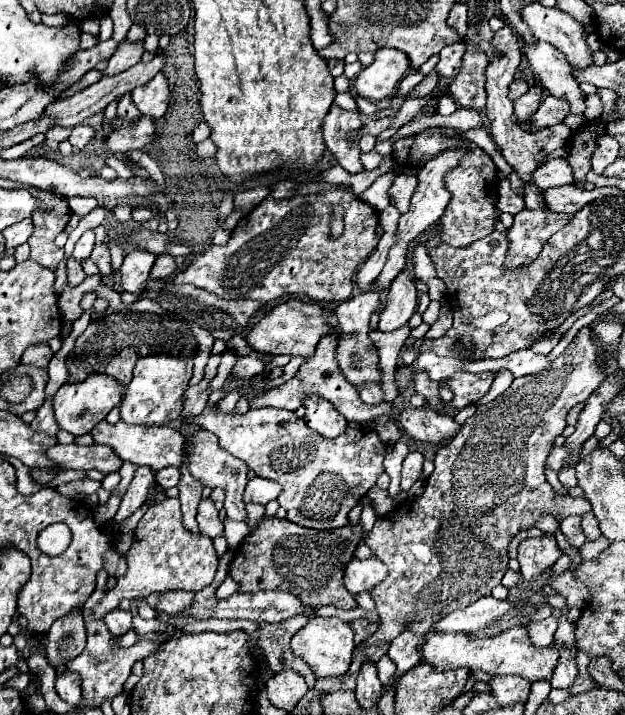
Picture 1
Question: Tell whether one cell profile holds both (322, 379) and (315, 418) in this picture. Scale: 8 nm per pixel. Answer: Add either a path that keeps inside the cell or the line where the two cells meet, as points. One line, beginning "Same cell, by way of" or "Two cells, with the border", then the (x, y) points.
Two cells, with the border (303, 406), (307, 395), (319, 394), (323, 399), (329, 400), (336, 407), (336, 410), (349, 421)

